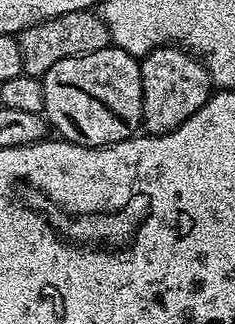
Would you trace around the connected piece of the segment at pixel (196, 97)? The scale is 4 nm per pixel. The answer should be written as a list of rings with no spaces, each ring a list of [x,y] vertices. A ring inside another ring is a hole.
[[[176,46],[157,47],[151,54],[140,60],[141,80],[143,81],[144,130],[150,135],[162,135],[187,121],[208,101],[215,90],[209,77],[209,70],[196,55]]]

